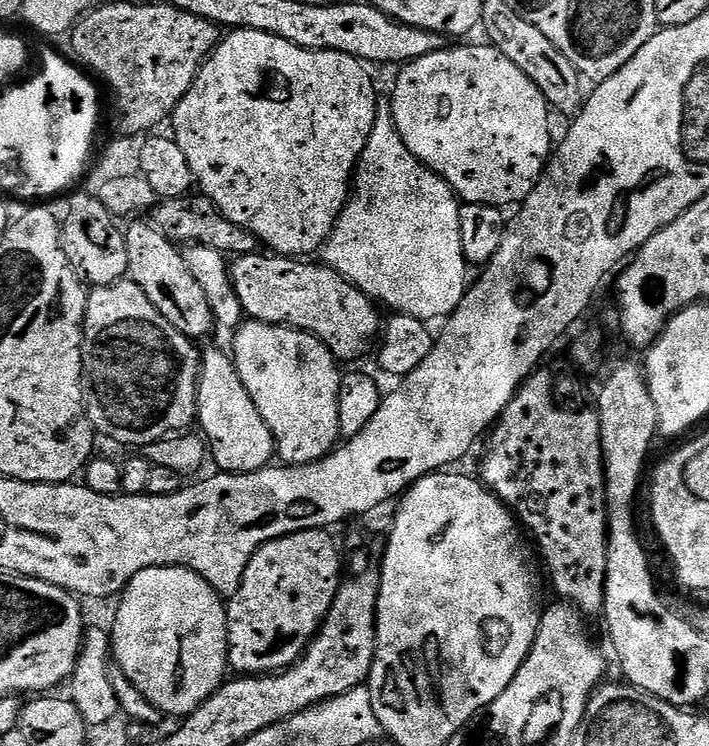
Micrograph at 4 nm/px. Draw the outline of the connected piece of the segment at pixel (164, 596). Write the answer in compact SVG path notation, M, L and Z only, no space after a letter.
M147 568L134 574L134 578L119 597L118 603L120 603L120 609L116 612L116 621L112 626L110 625L111 655L115 663L124 672L125 678L129 679L165 717L186 718L194 710L198 710L202 702L209 700L219 690L226 680L224 671L229 671L230 668L228 663L228 609L225 597L219 596L210 586L210 582L206 582L206 578L202 578L197 572L191 572L189 568Z

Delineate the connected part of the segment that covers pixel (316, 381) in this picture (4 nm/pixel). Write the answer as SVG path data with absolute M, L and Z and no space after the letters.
M248 320L235 329L233 336L236 337L232 340L230 355L236 362L242 386L246 386L250 398L254 398L254 406L258 406L258 414L270 426L279 459L284 459L281 461L285 465L309 464L327 456L341 439L338 394L342 368L332 351L314 334L289 328L287 324L263 324L261 320Z

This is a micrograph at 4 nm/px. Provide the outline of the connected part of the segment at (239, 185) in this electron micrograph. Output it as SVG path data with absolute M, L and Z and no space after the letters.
M237 28L229 31L208 55L208 59L200 67L200 73L194 78L190 90L182 98L182 102L178 102L175 112L170 117L174 139L178 142L178 146L182 146L182 154L186 154L190 162L192 178L198 185L199 191L216 203L218 210L226 214L230 222L250 230L255 234L257 241L275 255L308 258L311 257L308 256L311 252L319 253L330 238L340 212L348 204L352 181L356 174L356 164L360 161L362 150L366 150L366 142L370 142L370 130L374 130L378 99L376 100L376 88L372 85L367 70L369 71L361 61L350 54L294 46L294 42L286 38L278 38L274 34L266 34L262 30Z

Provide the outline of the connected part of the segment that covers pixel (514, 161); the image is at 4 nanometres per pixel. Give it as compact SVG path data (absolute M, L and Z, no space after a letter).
M468 42L457 43L460 44L457 48L446 46L434 54L426 54L417 60L410 60L399 69L400 77L397 78L396 85L392 88L392 97L390 97L394 126L398 126L398 134L402 142L406 142L406 150L410 150L410 154L414 154L414 158L423 162L431 172L438 173L464 204L492 204L495 208L504 208L509 206L508 204L519 206L534 190L534 186L539 182L544 169L548 167L550 157L554 152L552 124L548 121L548 115L550 115L548 103L542 90L538 90L538 86L534 86L534 82L530 82L530 78L526 78L526 74L522 74L522 70L518 70L518 66L510 62L510 58L506 58L506 54L502 54L487 42L464 43Z

